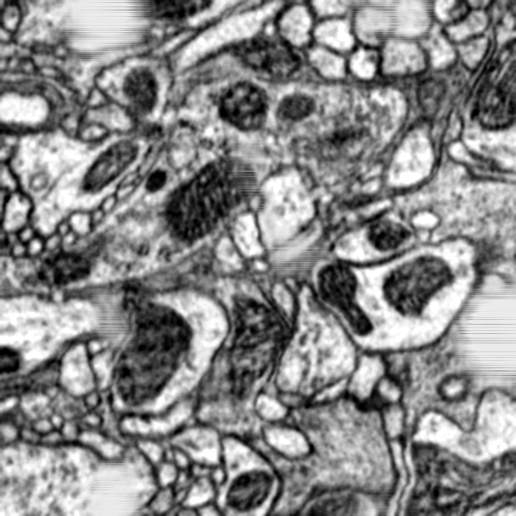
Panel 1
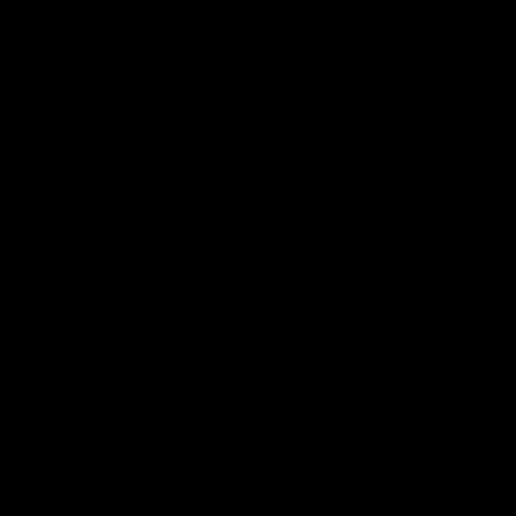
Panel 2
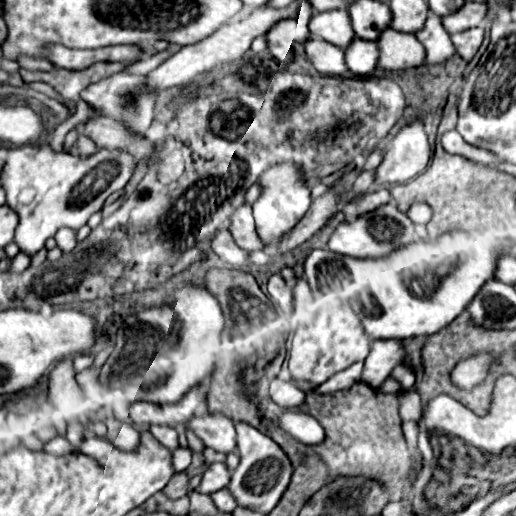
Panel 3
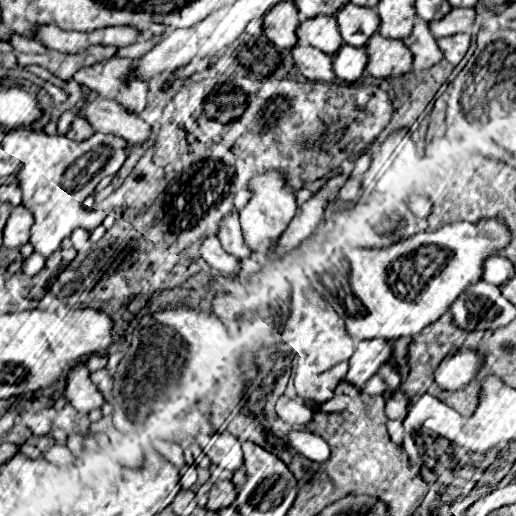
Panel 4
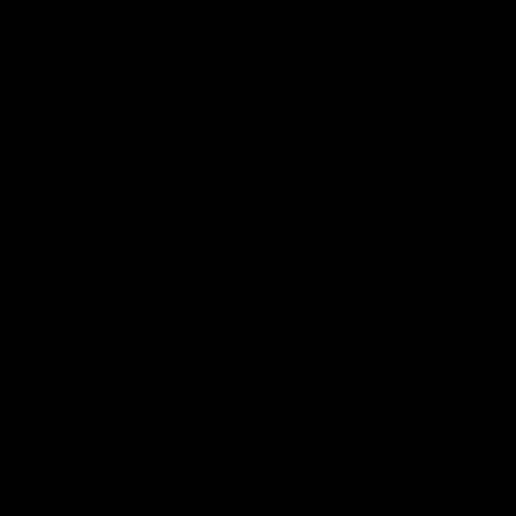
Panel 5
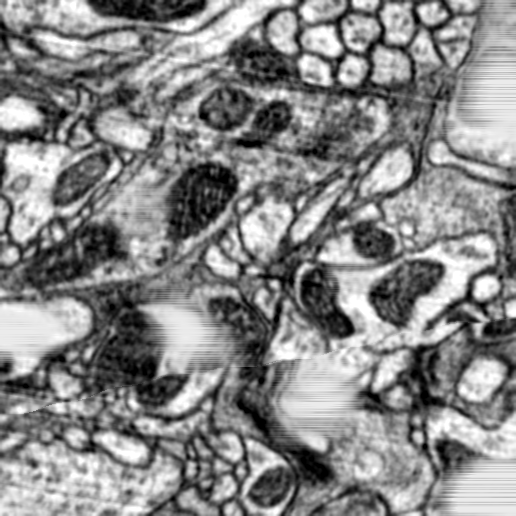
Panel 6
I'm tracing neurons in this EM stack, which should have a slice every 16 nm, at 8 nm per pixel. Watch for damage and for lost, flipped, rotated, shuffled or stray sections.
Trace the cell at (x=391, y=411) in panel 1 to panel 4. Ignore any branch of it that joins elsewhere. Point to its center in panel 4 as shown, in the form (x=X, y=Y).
(x=396, y=404)

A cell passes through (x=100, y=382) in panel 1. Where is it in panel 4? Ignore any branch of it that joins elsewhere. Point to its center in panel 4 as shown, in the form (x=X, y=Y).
(x=103, y=378)

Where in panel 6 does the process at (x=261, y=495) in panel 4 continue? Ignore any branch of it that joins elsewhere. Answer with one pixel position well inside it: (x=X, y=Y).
(x=270, y=488)

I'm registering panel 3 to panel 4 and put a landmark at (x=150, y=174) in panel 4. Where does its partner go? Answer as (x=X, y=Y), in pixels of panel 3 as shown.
(x=155, y=191)

